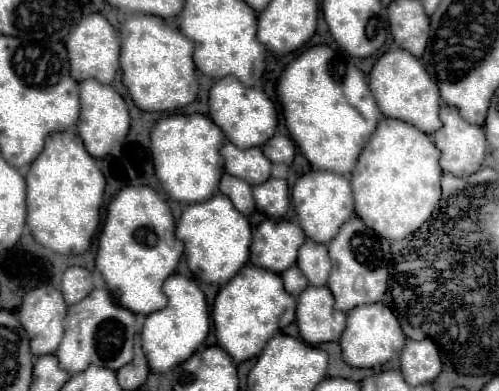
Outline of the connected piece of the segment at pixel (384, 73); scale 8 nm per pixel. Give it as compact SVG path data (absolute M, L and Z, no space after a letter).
M389 50L373 66L369 76L369 88L379 104L379 110L387 118L401 118L403 122L413 124L425 134L433 134L441 128L439 120L439 90L437 84L429 78L423 62L409 54L407 50Z

